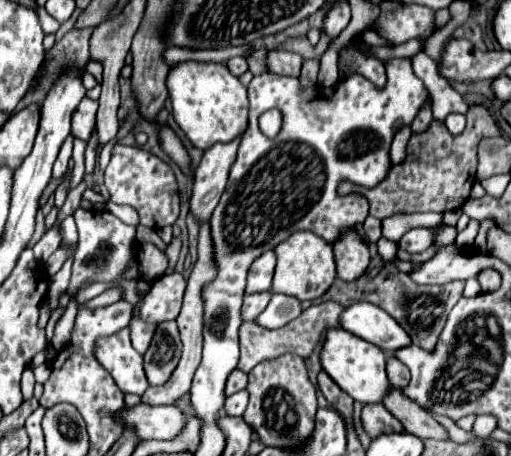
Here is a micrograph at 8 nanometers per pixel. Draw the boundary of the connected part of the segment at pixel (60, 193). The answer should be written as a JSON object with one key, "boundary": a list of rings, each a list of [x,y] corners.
{"boundary":[[[71,158],[69,161],[69,167],[65,179],[63,180],[63,183],[59,185],[59,187],[56,189],[54,193],[54,197],[55,197],[54,204],[55,207],[57,207],[57,209],[61,209],[61,207],[63,207],[63,203],[65,203],[66,197],[69,192],[68,187],[69,187],[73,167],[74,167],[74,161]]]}

